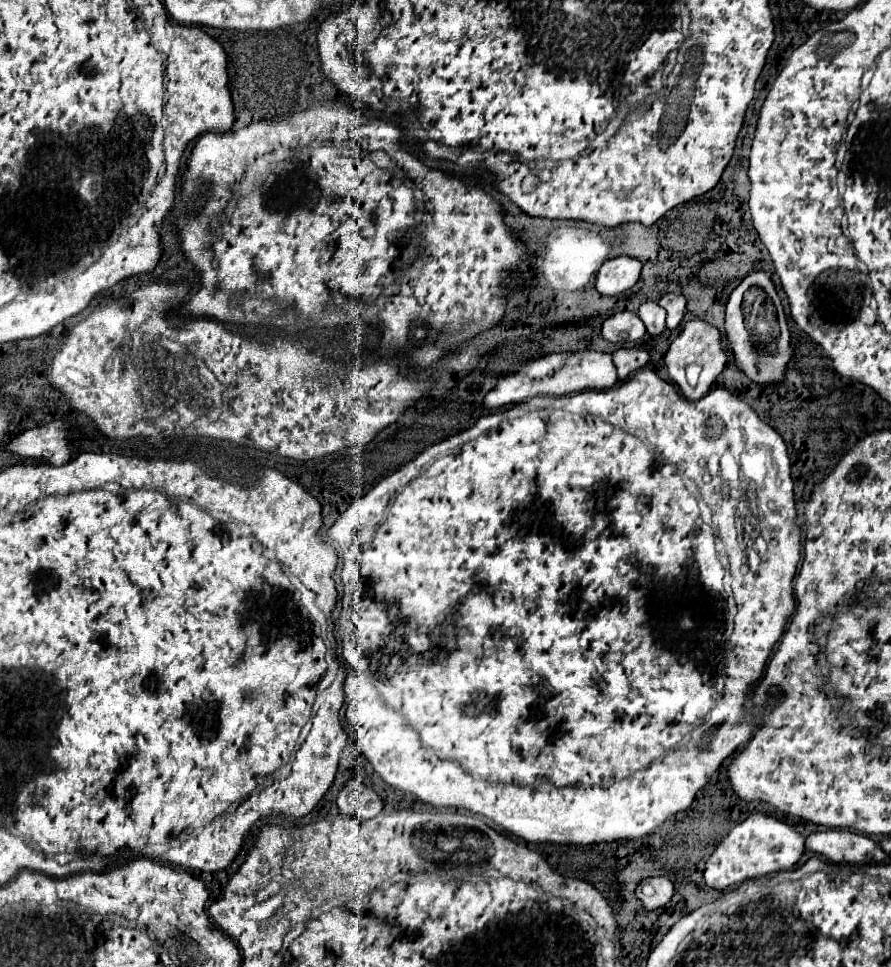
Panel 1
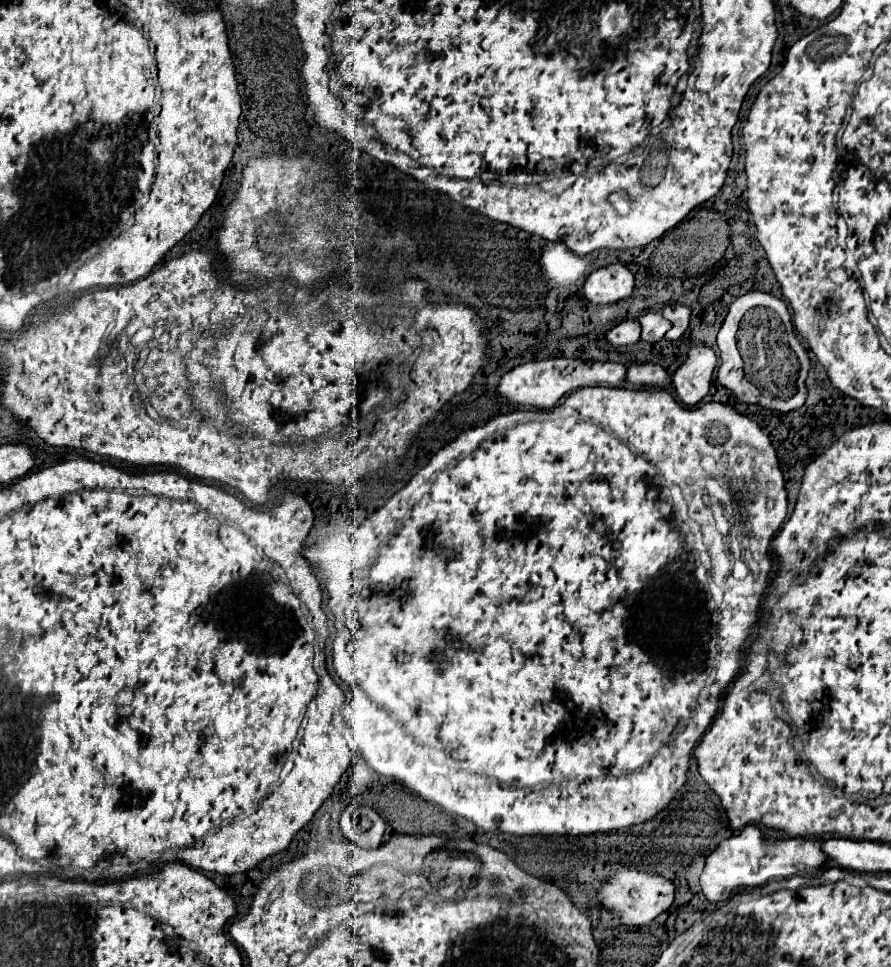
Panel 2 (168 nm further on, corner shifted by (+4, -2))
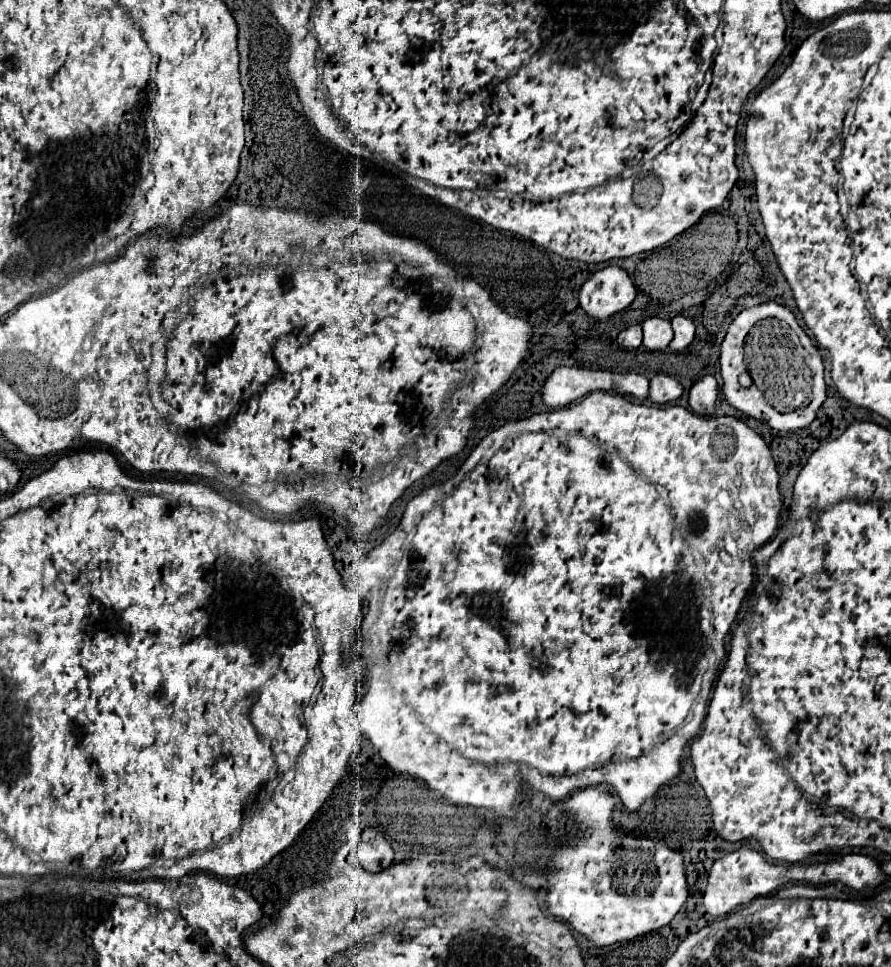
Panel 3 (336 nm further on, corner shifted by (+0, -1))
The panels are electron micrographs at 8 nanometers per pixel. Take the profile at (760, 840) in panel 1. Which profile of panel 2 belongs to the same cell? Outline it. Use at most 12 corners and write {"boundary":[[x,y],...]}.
{"boundary":[[744,827],[708,855],[710,903],[828,863],[814,839]]}

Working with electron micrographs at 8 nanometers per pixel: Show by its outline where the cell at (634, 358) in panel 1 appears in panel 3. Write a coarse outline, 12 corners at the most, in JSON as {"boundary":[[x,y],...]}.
{"boundary":[[654,374],[648,398],[668,404],[682,394],[682,384],[668,374]]}

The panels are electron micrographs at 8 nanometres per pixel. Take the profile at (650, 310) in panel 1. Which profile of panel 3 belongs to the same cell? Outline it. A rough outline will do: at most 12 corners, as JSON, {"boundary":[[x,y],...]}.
{"boundary":[[648,318],[644,346],[664,350],[672,340],[672,326],[662,318]]}

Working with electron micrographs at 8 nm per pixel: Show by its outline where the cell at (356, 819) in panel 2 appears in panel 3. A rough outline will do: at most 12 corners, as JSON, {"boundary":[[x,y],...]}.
{"boundary":[[374,826],[362,830],[358,864],[376,872],[392,864],[394,852]]}

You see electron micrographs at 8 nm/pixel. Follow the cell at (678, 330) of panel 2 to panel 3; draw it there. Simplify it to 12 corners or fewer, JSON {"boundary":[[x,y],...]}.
{"boundary":[[672,318],[670,350],[682,352],[694,340],[694,322]]}

